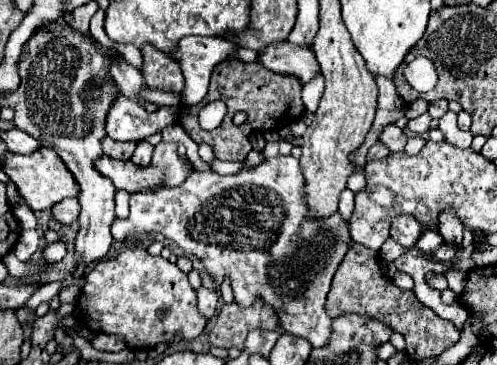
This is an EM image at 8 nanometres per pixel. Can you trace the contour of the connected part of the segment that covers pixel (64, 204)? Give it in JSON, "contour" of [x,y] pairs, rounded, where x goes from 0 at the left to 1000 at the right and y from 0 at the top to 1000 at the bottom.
{"contour":[[[131,542],[123,553],[115,553],[107,570],[103,570],[107,592],[115,608],[123,614],[143,614],[147,603],[155,603],[155,586],[159,586],[159,553],[155,542]]]}

